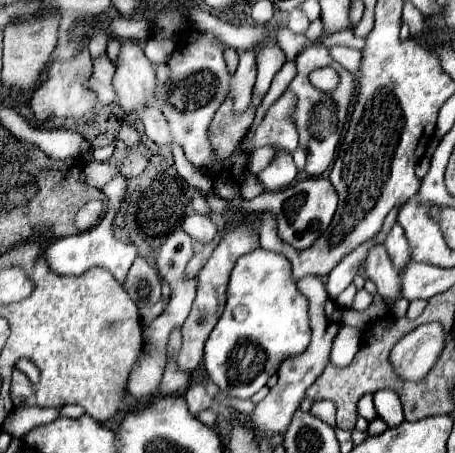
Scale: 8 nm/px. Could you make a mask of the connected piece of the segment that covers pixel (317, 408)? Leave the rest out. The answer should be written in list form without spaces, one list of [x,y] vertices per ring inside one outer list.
[[[321,400],[321,402],[313,402],[311,406],[311,414],[321,418],[323,422],[335,426],[335,404],[331,400]]]

